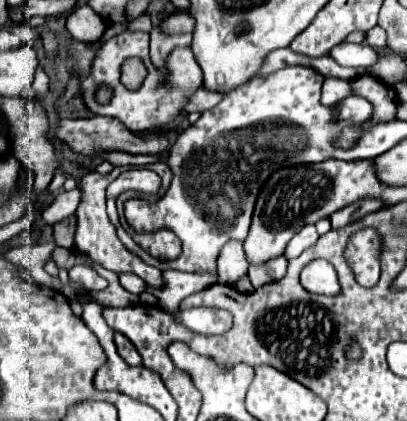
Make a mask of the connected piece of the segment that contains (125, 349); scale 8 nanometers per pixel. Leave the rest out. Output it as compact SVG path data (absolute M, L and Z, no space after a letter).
M116 333L116 335L114 335L114 343L116 343L116 347L118 347L120 357L122 357L128 365L142 365L142 357L140 357L140 353L136 351L136 347L130 343L128 337L124 337L122 333Z

